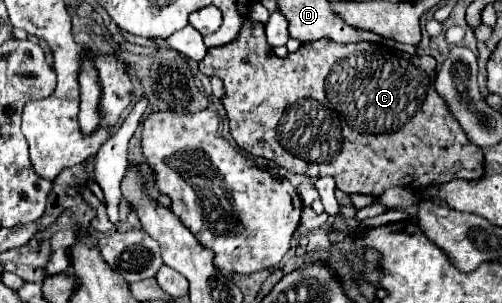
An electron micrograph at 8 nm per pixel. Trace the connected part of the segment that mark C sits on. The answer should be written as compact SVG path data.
M248 16L246 24L242 26L242 32L238 32L238 36L230 44L224 44L220 48L210 48L208 54L204 56L204 60L200 60L198 68L200 68L202 74L218 76L224 82L224 96L220 98L220 102L222 102L226 114L228 114L228 120L230 120L230 134L238 142L240 148L244 148L252 156L268 158L268 160L276 162L278 166L282 166L290 172L296 172L296 174L304 174L304 176L310 176L310 178L332 176L336 180L336 188L346 192L346 194L370 194L370 196L378 198L384 190L388 190L392 186L404 186L406 188L406 186L418 184L418 190L422 190L422 186L444 184L444 182L454 180L454 178L478 180L484 172L482 150L476 144L470 144L468 136L462 132L460 124L454 120L454 114L450 112L450 108L444 104L444 100L440 98L440 94L434 88L436 64L430 56L420 56L420 54L412 56L412 54L400 52L396 48L388 48L384 44L374 44L374 42L338 44L338 42L332 42L328 38L320 38L316 42L302 44L296 52L288 54L286 58L278 58L272 52L272 48L266 44L264 26L260 22L254 22Z

